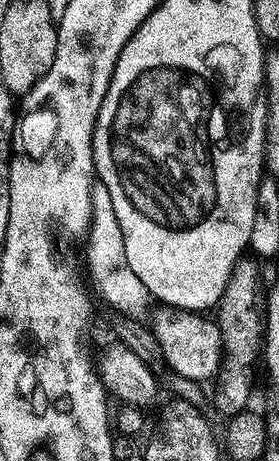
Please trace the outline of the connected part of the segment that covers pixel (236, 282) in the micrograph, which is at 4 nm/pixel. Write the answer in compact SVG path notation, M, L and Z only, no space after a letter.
M242 257L233 265L229 282L219 303L221 312L217 316L221 327L223 343L223 361L215 379L217 387L213 390L213 402L222 416L238 414L250 405L249 397L253 394L253 384L249 366L253 357L258 357L259 343L263 338L263 300L257 296L257 266L252 257Z

